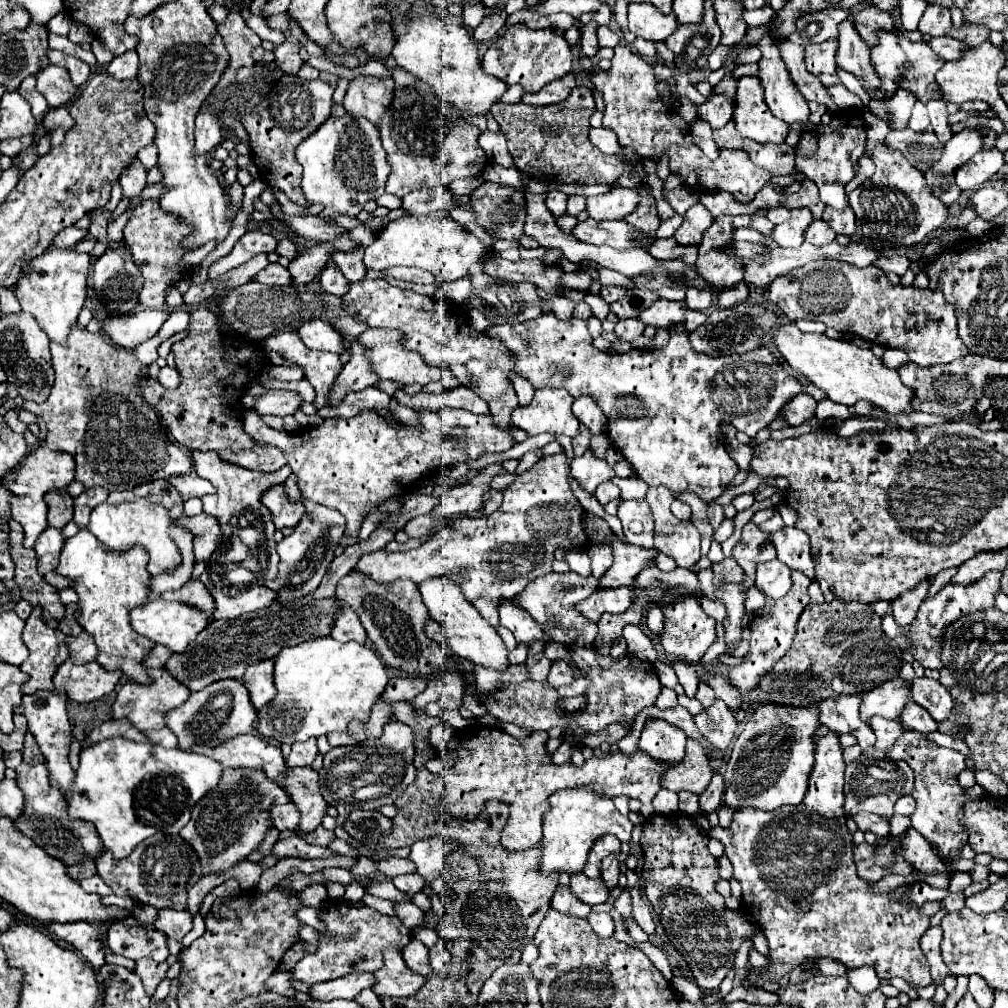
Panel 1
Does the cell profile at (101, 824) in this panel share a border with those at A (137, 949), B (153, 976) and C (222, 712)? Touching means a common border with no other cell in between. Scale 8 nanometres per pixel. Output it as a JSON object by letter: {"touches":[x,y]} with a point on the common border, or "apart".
{"A":"apart","B":"apart","C":{"touches":[183,749]}}

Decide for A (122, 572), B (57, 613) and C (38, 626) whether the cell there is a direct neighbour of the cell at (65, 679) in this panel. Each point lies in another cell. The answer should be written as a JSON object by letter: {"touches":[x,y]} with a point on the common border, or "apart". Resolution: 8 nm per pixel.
{"A":{"touches":[109,669]},"B":"apart","C":{"touches":[55,671]}}

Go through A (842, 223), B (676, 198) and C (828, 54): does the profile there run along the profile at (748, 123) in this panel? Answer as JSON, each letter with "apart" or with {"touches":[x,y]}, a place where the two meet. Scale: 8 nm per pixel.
{"A":"apart","B":"apart","C":"apart"}

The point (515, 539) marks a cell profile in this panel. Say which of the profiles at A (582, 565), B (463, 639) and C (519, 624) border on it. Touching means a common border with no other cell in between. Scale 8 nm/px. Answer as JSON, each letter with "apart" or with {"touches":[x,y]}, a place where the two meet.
{"A":{"touches":[577,549]},"B":{"touches":[463,596]},"C":{"touches":[498,608]}}

